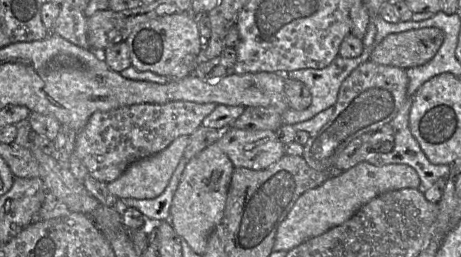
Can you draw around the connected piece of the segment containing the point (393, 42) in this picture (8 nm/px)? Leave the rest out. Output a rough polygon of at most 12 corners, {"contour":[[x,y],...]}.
{"contour":[[444,33],[387,35],[369,61],[409,69],[428,63]]}

